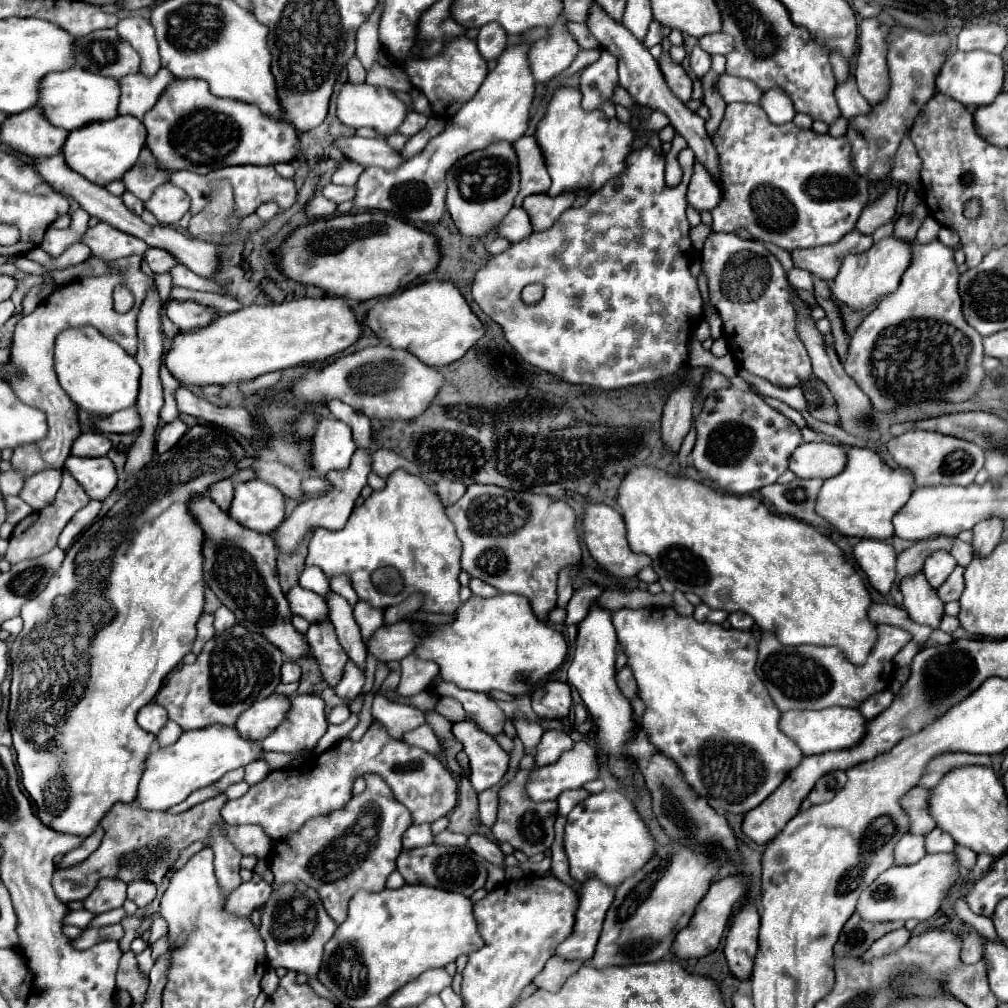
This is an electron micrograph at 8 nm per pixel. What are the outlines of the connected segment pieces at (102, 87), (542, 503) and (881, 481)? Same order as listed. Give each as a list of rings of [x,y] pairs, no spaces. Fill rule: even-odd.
[[[74,67],[60,73],[50,73],[42,79],[38,105],[44,107],[44,113],[56,127],[64,127],[66,131],[80,129],[94,121],[108,121],[118,117],[120,103],[120,81],[104,75],[96,75],[86,71],[84,67]]]
[[[470,485],[460,503],[446,507],[446,515],[456,527],[456,535],[462,541],[462,569],[472,577],[478,577],[500,593],[516,593],[528,597],[532,611],[540,621],[544,621],[550,609],[556,607],[554,591],[558,571],[580,561],[580,543],[576,535],[576,517],[566,503],[556,503],[544,495],[528,495],[504,491],[502,487],[490,485]]]
[[[852,447],[848,451],[848,467],[840,475],[824,481],[816,503],[816,513],[820,513],[842,535],[884,541],[894,535],[892,517],[906,505],[912,489],[914,475],[910,469],[890,467],[876,451]]]

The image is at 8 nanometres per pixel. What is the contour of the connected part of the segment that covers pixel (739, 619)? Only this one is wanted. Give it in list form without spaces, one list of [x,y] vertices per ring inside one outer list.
[[[740,611],[730,613],[728,615],[728,621],[730,621],[730,625],[734,629],[740,629],[740,631],[748,631],[754,625],[754,619],[750,615],[746,615],[746,613],[740,613]]]

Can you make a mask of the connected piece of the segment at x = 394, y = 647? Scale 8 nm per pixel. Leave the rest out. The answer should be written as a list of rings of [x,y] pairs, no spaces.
[[[398,621],[394,625],[382,625],[374,635],[368,639],[368,653],[374,655],[378,661],[400,661],[414,651],[418,643],[416,633],[408,621]]]

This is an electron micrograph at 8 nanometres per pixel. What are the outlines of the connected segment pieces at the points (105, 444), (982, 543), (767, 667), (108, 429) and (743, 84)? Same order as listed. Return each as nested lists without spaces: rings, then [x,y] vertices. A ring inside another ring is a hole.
[[[82,433],[72,445],[72,455],[78,457],[104,457],[112,449],[112,443],[102,433]]]
[[[986,519],[980,521],[974,529],[974,539],[972,539],[972,549],[974,557],[988,557],[994,547],[1000,543],[1002,537],[1002,521],[1000,519]]]
[[[876,625],[876,643],[862,665],[852,665],[836,647],[818,645],[780,645],[778,637],[762,631],[758,641],[756,675],[764,681],[772,701],[780,711],[790,709],[826,709],[826,707],[858,707],[876,691],[888,687],[888,675],[894,672],[894,655],[912,639],[908,631],[894,625]]]
[[[128,407],[106,417],[94,417],[94,427],[102,433],[132,433],[140,429],[140,415],[134,407]]]
[[[722,73],[718,77],[716,89],[720,91],[722,99],[726,103],[734,103],[734,101],[744,101],[744,103],[758,103],[762,97],[762,91],[752,85],[752,81],[748,79],[740,79],[740,77],[732,77],[728,73]]]

